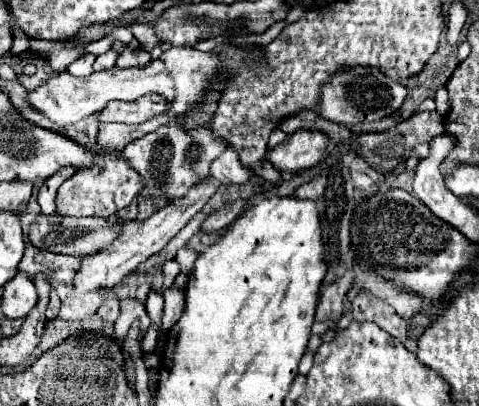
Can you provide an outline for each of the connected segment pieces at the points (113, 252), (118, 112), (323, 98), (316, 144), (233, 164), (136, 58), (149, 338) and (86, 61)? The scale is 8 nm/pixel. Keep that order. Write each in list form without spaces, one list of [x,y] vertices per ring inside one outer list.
[[[201,182],[201,186],[193,186],[193,190],[189,190],[189,194],[185,198],[181,198],[181,202],[169,202],[165,208],[157,210],[151,218],[147,218],[143,222],[125,220],[121,236],[109,248],[93,254],[89,258],[83,258],[81,268],[79,268],[77,276],[73,278],[77,292],[89,292],[89,290],[97,290],[97,288],[115,286],[125,274],[133,272],[151,254],[161,252],[165,248],[165,244],[189,222],[191,216],[195,216],[205,206],[205,202],[213,194],[215,194],[215,184],[213,182]]]
[[[149,94],[137,98],[137,102],[109,102],[99,114],[99,122],[123,122],[123,124],[143,124],[169,112],[171,104],[161,98],[161,94]]]
[[[339,66],[331,74],[331,82],[325,82],[321,86],[317,112],[327,120],[353,126],[359,122],[375,122],[385,116],[391,116],[401,108],[405,96],[405,84],[387,78],[385,74],[381,74],[381,70],[373,66]]]
[[[297,130],[271,150],[269,162],[281,172],[301,172],[319,164],[327,154],[329,136],[319,130]]]
[[[227,148],[215,162],[211,170],[213,178],[217,178],[221,184],[247,184],[255,178],[255,172],[245,166],[237,154],[237,150]]]
[[[121,42],[113,44],[113,50],[119,50],[117,66],[143,66],[151,62],[151,56],[145,54],[145,50],[131,50],[131,48],[125,48]]]
[[[149,326],[143,338],[143,352],[157,352],[157,338],[159,338],[159,332],[157,330],[153,332],[153,326]]]
[[[93,54],[83,56],[83,58],[75,60],[67,70],[69,70],[73,76],[87,76],[87,74],[91,74],[91,72],[93,72],[93,60],[95,60],[95,56],[93,56]]]

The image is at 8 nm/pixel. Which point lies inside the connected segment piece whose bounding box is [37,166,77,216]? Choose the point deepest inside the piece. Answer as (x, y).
(46, 197)

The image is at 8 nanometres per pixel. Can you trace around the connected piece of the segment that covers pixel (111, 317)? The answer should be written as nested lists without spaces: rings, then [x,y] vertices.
[[[109,298],[99,310],[97,314],[105,320],[105,322],[115,322],[119,318],[119,300],[117,298]]]

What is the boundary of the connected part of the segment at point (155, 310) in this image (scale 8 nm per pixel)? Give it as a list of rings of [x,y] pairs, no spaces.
[[[151,292],[147,302],[145,302],[145,310],[151,318],[151,324],[157,326],[161,330],[161,318],[163,318],[163,296],[157,292]]]

